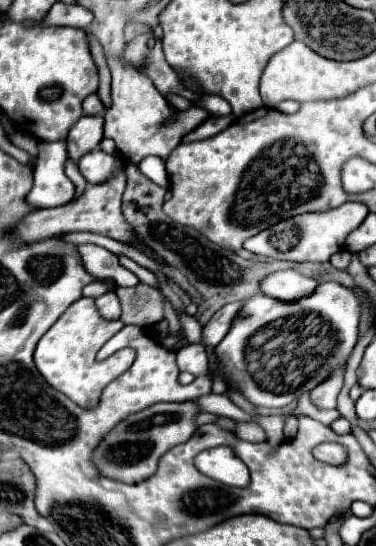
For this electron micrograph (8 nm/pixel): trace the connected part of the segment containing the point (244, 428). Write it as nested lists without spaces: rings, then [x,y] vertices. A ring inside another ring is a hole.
[[[236,423],[236,427],[234,427],[234,431],[232,431],[240,441],[264,441],[266,439],[266,433],[264,433],[264,429],[258,425],[258,423]]]

